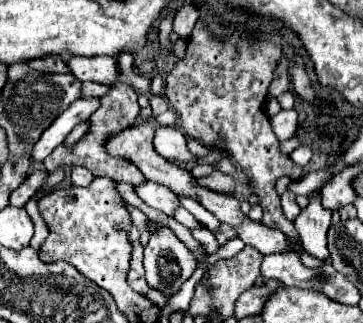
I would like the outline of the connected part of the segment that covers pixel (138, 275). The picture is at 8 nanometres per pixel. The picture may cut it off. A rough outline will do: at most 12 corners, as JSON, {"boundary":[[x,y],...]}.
{"boundary":[[133,226],[129,238],[133,242],[129,284],[143,292],[149,288],[143,268],[143,246],[139,230]]}

